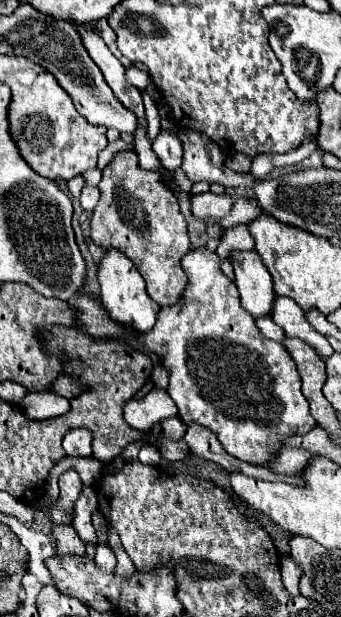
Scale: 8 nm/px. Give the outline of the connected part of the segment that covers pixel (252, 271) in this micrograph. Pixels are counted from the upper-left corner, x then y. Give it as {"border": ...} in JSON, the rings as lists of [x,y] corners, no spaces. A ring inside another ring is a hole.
{"border":[[[232,251],[236,287],[240,291],[242,307],[254,317],[272,317],[274,289],[272,277],[262,259],[254,251]],[[240,259],[240,261],[238,261]]]}

